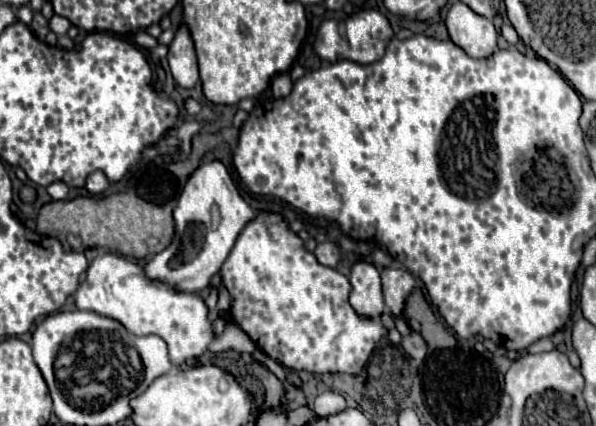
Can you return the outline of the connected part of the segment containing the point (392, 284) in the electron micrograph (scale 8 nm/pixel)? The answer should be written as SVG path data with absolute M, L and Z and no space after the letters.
M387 267L387 269L381 271L381 281L383 281L385 305L389 307L391 315L403 317L405 301L407 301L409 293L413 291L413 285L415 285L413 275L407 269Z

